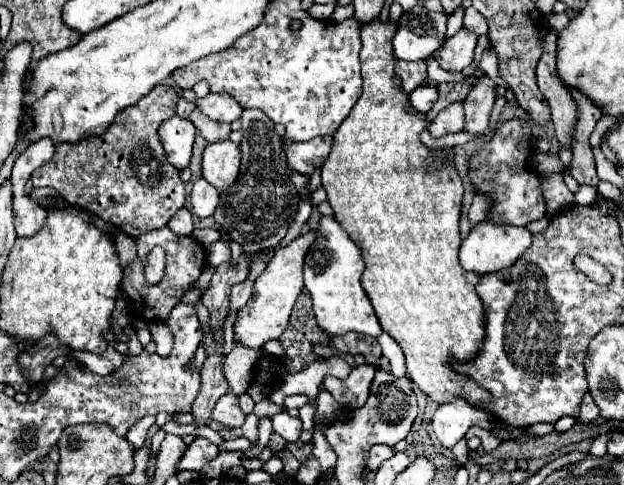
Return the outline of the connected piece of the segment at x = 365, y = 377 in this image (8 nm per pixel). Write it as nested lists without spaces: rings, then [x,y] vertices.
[[[362,364],[352,368],[350,376],[344,380],[338,378],[324,378],[324,388],[334,396],[334,400],[342,406],[342,408],[358,408],[364,406],[366,398],[368,398],[368,390],[370,390],[370,382],[376,374],[376,368],[370,364]]]

